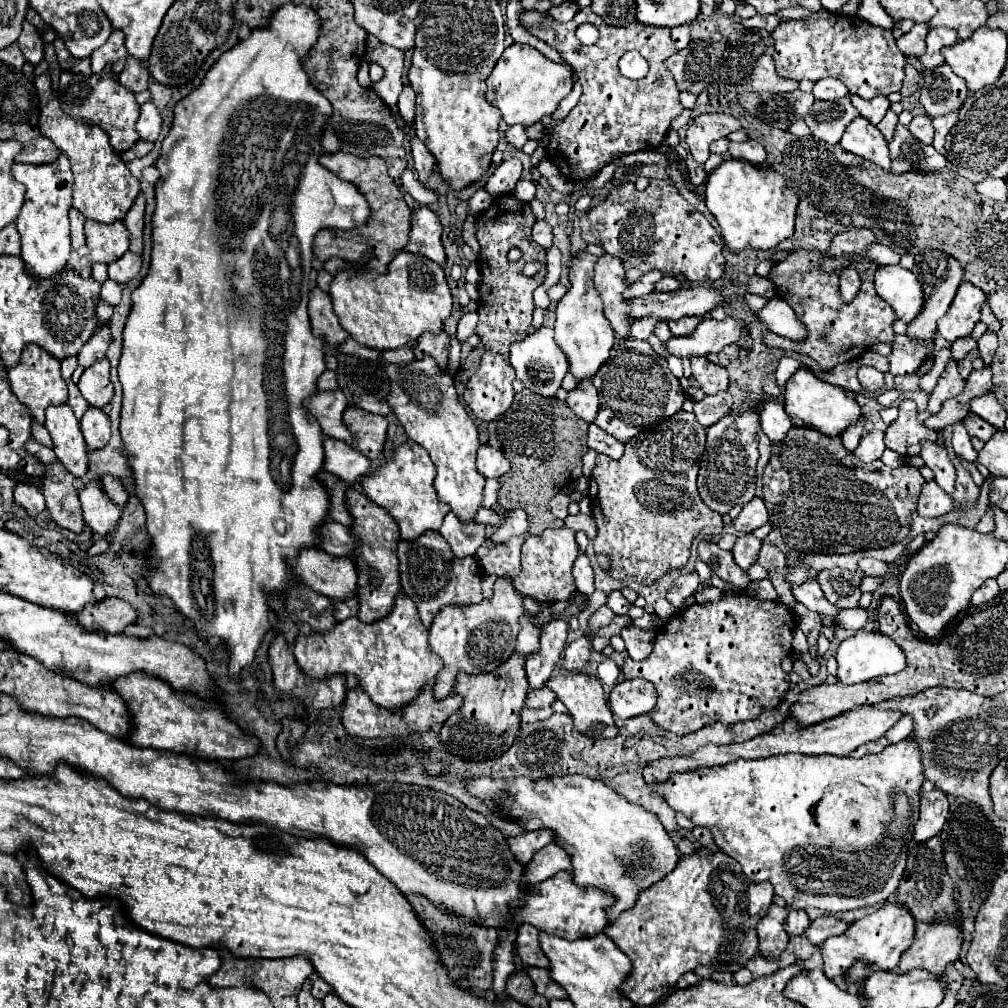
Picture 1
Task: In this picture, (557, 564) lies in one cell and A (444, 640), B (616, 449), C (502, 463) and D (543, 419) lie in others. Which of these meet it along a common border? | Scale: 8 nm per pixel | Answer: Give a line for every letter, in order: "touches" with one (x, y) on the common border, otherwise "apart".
A: touches (516, 589)
B: apart
C: apart
D: touches (546, 529)

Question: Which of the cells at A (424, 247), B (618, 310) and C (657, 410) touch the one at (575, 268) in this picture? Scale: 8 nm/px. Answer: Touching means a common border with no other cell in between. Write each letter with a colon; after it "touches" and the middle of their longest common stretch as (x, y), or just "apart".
A: apart
B: touches (601, 300)
C: touches (606, 359)

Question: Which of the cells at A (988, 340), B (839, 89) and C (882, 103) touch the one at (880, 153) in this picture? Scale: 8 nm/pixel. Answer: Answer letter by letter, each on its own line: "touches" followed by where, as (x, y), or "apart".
A: apart
B: apart
C: touches (868, 119)

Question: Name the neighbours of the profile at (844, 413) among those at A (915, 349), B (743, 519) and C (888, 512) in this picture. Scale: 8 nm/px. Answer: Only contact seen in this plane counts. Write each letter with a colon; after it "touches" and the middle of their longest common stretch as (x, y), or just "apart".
A: apart
B: apart
C: touches (816, 429)

